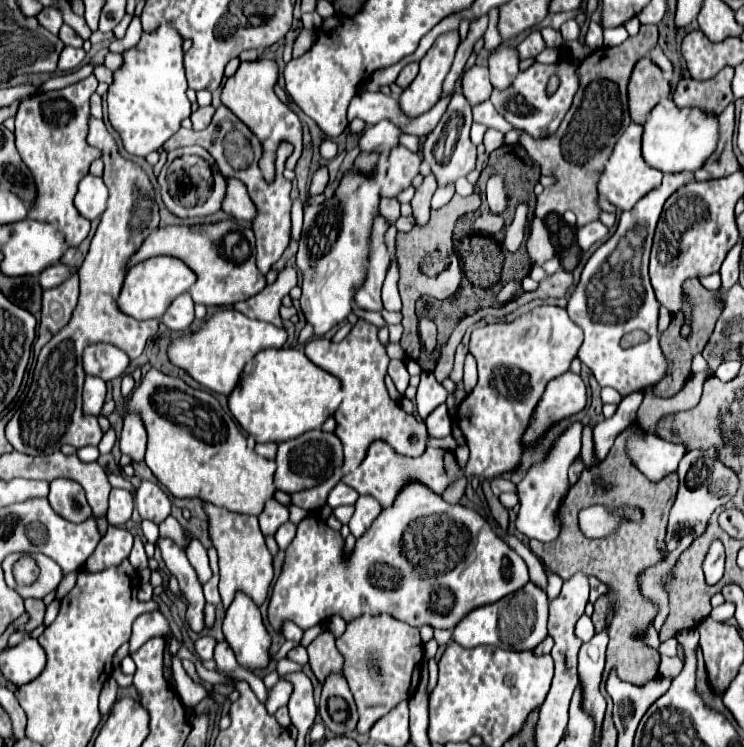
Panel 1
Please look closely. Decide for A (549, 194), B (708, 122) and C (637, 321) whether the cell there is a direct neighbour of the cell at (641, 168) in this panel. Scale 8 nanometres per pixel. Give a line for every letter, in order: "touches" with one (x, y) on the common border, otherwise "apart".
A: touches (607, 158)
B: touches (642, 155)
C: touches (643, 195)

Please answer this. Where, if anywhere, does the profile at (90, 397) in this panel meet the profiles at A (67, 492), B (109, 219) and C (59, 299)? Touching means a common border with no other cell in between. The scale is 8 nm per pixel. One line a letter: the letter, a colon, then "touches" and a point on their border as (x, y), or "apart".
A: apart
B: touches (81, 401)
C: apart

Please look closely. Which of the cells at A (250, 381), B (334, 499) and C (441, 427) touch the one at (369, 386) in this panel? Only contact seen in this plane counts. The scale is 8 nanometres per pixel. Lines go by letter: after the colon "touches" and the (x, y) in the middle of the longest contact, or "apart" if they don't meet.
A: touches (327, 373)
B: touches (330, 490)
C: touches (426, 428)

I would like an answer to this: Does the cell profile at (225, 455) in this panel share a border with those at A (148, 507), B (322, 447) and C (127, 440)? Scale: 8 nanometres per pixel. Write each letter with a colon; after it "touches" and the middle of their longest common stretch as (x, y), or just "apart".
A: touches (166, 491)
B: touches (273, 474)
C: touches (144, 430)

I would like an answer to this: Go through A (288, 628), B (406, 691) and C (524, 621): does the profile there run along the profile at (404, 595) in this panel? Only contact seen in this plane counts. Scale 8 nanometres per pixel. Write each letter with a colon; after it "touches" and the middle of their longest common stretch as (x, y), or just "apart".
A: touches (292, 622)
B: touches (384, 615)
C: touches (490, 603)

